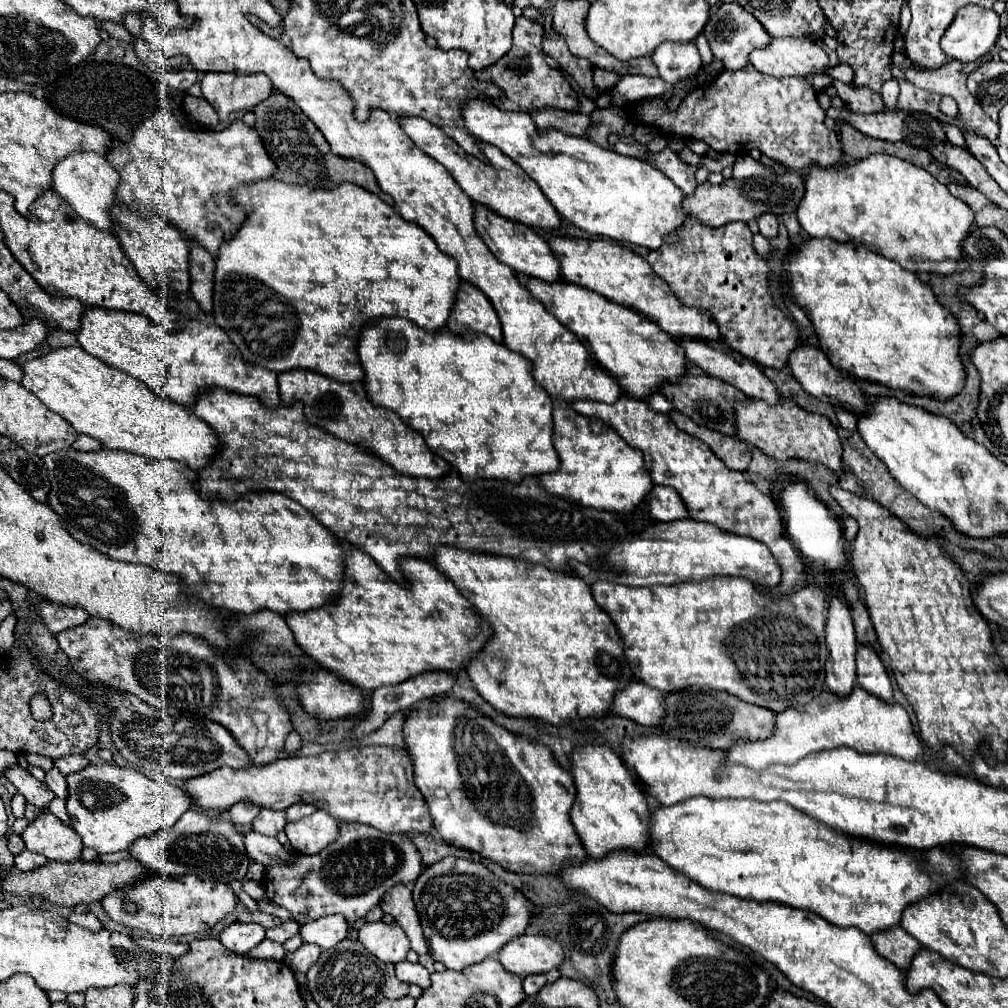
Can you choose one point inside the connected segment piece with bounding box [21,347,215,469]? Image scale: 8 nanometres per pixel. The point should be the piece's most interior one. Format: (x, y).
(102, 402)

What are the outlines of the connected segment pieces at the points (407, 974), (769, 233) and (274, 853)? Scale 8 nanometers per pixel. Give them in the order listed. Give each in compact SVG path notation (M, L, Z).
M401 961L401 963L395 965L395 973L397 973L399 981L403 981L403 983L415 983L421 989L427 989L431 985L429 971L423 965L419 965L419 963Z
M763 213L763 215L759 215L757 225L759 225L759 233L763 237L775 237L777 235L779 221L777 221L777 215L775 213Z
M249 831L243 835L243 843L247 855L261 865L277 865L289 857L289 851L281 847L275 837L263 837L255 831Z

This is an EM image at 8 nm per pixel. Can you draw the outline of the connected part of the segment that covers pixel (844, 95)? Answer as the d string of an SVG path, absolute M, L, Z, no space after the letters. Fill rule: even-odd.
M837 79L833 81L833 87L835 87L837 95L849 105L851 111L873 113L873 111L879 111L885 107L881 97L875 91L871 91L869 87L853 87L853 85L845 85Z

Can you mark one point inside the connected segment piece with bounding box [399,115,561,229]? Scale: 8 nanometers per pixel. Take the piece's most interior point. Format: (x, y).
(499, 183)

